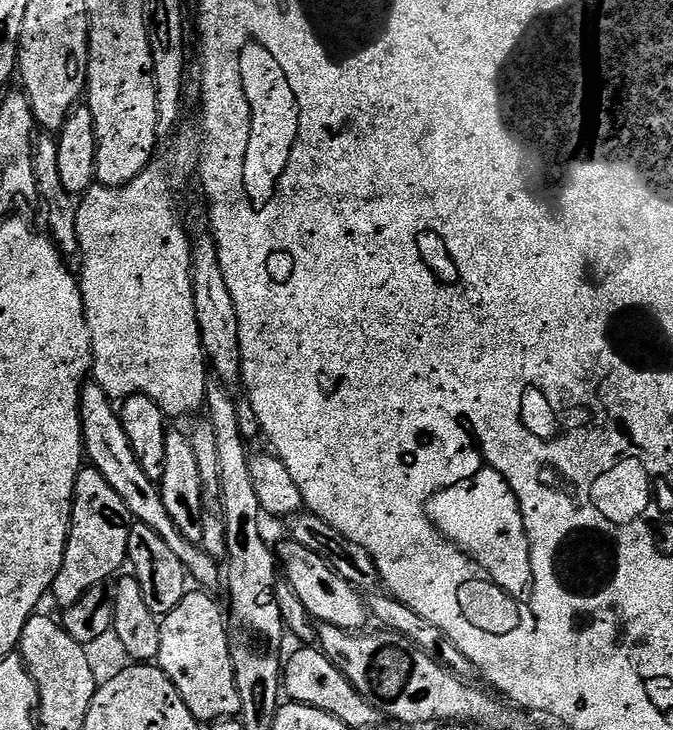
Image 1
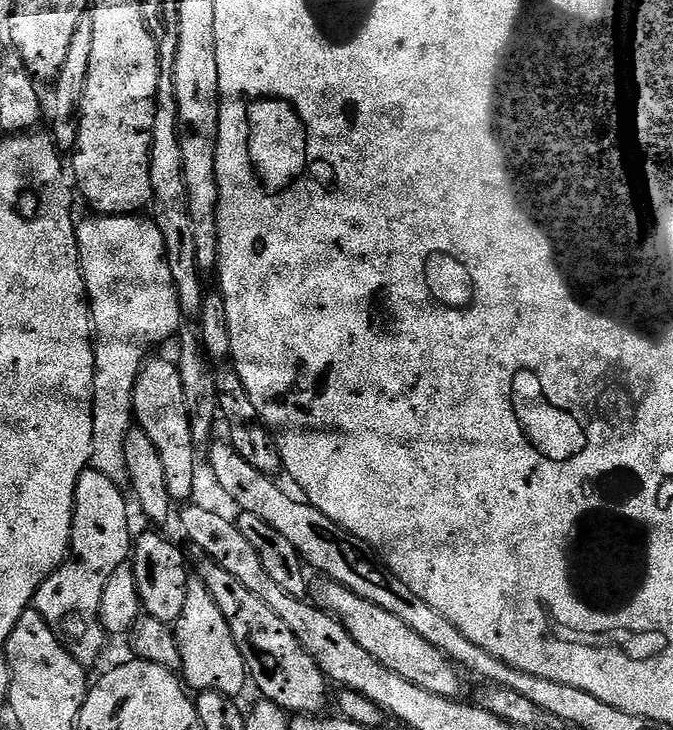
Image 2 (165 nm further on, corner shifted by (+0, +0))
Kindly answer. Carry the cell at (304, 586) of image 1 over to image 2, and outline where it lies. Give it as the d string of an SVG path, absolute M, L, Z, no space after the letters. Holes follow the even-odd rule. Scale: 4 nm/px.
M325 579L323 583L324 585L316 592L317 598L315 597L319 607L336 617L340 625L348 631L350 638L354 638L354 642L358 642L358 646L366 650L366 654L378 658L378 662L386 666L386 670L394 670L394 674L402 674L406 682L414 682L414 686L422 686L422 690L430 690L430 694L438 694L451 700L461 695L461 673L456 665L437 648L430 646L426 638L414 634L414 630L410 630L410 626L406 626L402 618L394 618L394 614L382 610L382 606L374 606L374 602L366 602L366 598L358 598L358 594L354 594L346 586L336 584L329 579Z

